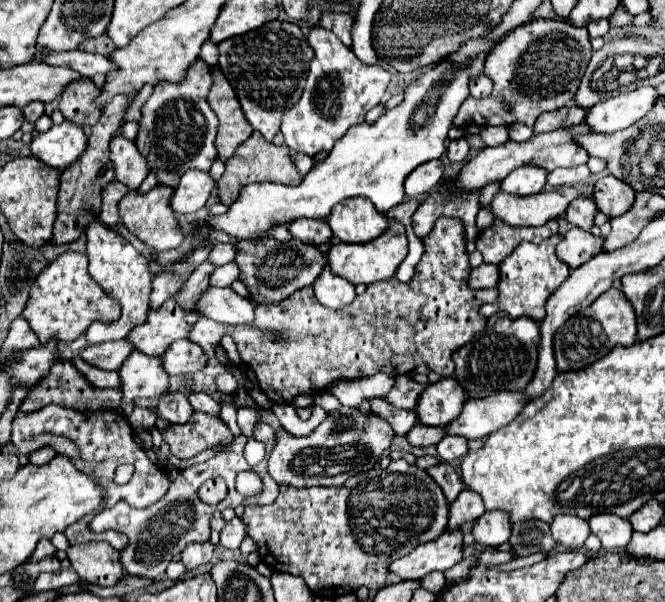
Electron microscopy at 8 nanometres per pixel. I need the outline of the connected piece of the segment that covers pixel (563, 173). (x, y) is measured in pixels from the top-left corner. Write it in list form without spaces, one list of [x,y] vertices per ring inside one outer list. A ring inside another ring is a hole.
[[[586,165],[574,167],[574,169],[554,169],[548,173],[548,185],[550,187],[560,187],[560,185],[576,185],[584,183],[584,179],[590,175]]]

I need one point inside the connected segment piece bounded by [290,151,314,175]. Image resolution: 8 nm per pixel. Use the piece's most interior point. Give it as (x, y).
(303, 163)

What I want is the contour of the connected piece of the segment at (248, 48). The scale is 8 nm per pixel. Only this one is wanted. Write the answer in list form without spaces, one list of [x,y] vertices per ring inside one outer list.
[[[270,21],[244,35],[218,43],[220,69],[234,87],[250,125],[264,135],[266,141],[280,131],[282,113],[302,95],[310,57],[314,57],[302,29],[288,21]]]

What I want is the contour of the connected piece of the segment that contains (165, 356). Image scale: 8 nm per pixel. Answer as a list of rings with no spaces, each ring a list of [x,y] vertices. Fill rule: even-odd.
[[[188,339],[174,341],[162,353],[162,367],[168,375],[190,375],[206,365],[206,355]]]

